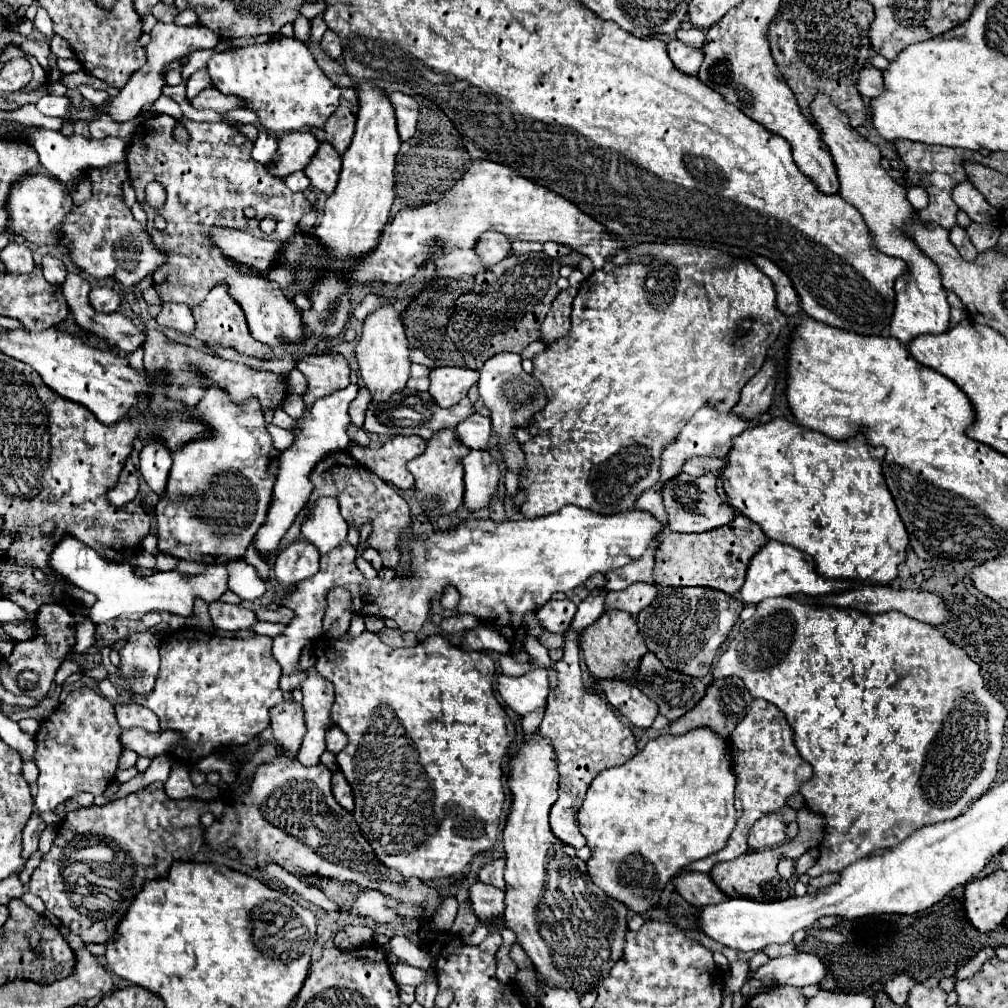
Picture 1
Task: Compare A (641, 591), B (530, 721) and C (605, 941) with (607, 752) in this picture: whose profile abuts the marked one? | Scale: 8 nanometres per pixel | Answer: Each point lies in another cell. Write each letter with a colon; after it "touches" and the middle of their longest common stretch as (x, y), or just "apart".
A: touches (604, 601)
B: touches (542, 718)
C: touches (557, 792)

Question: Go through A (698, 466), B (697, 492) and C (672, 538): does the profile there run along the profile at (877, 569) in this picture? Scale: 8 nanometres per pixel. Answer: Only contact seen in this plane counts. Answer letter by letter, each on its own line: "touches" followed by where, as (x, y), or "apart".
A: touches (724, 468)
B: touches (731, 507)
C: touches (753, 522)

